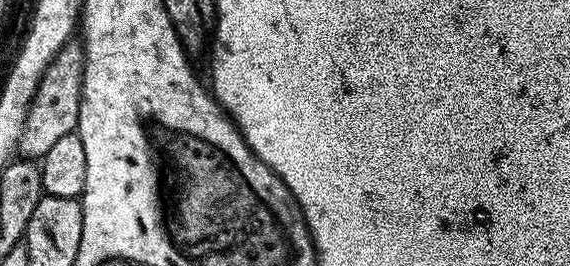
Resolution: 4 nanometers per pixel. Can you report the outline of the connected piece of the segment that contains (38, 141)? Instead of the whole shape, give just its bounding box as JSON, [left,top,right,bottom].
[17,43,85,158]

